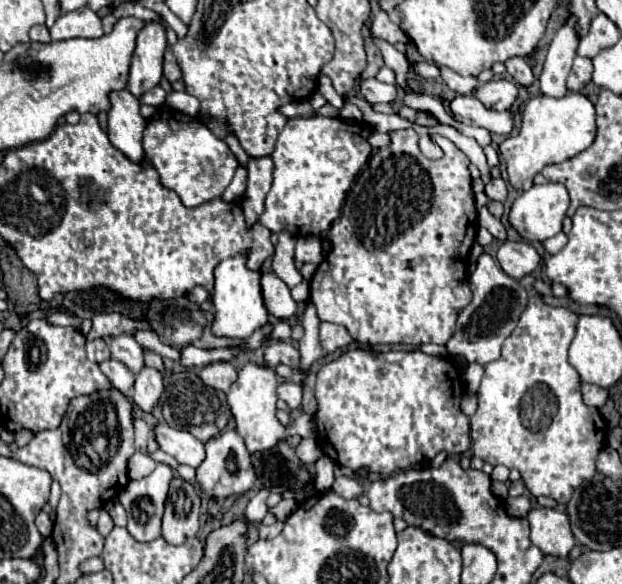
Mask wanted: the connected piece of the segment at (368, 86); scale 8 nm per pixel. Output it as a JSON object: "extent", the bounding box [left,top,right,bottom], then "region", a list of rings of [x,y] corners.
{"extent":[360,78,398,102],"region":[[[368,78],[368,80],[360,80],[360,94],[370,102],[392,102],[398,94],[398,86],[394,84],[384,84],[378,82],[376,78]]]}

